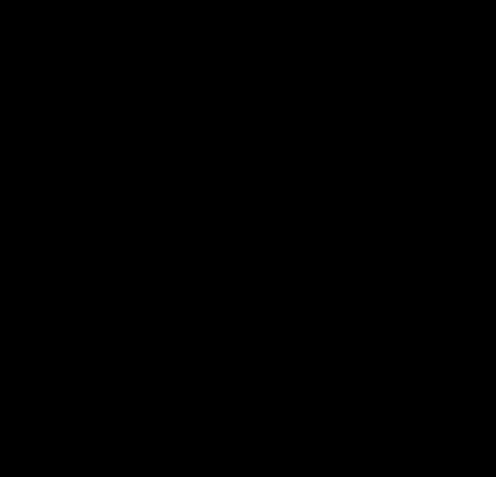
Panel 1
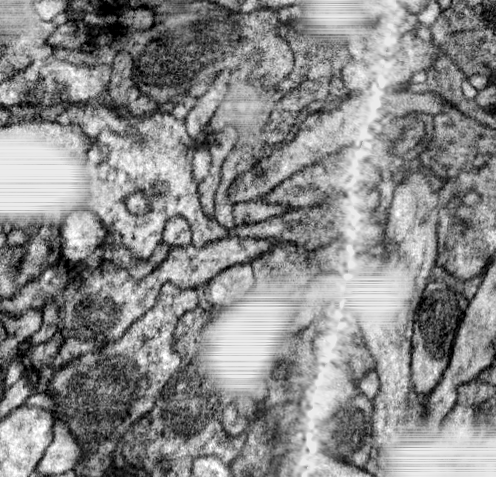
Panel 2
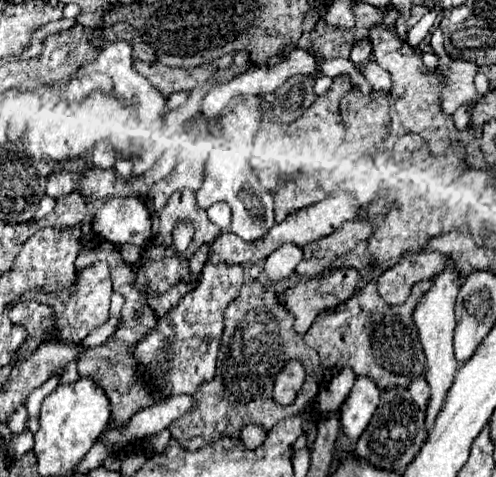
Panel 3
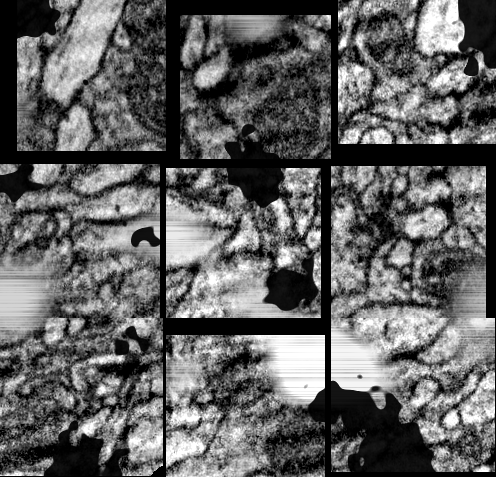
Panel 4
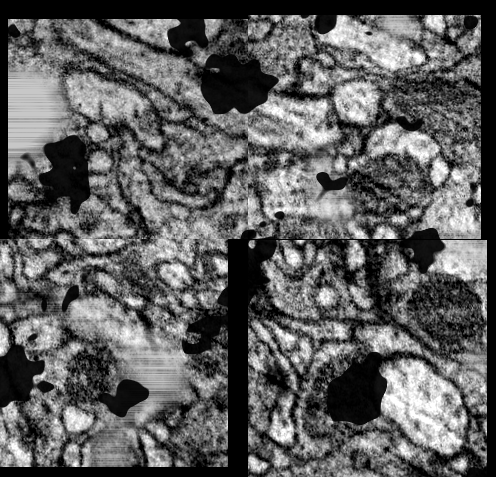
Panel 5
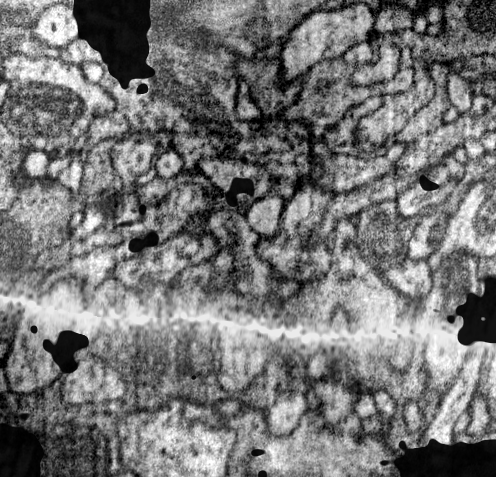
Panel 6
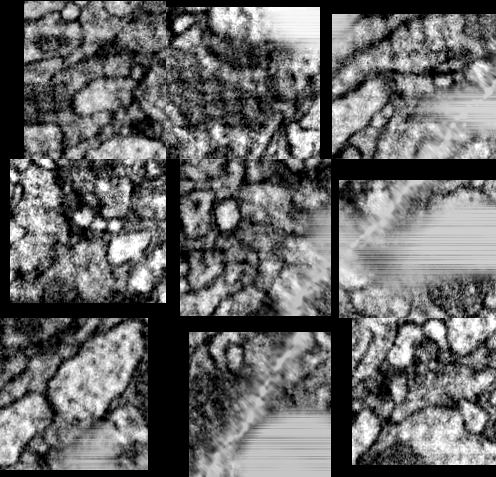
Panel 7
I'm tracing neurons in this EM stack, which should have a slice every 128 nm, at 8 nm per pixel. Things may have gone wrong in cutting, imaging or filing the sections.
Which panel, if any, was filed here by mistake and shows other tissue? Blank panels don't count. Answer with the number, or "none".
none

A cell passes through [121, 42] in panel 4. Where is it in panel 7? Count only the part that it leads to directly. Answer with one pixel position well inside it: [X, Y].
[475, 420]

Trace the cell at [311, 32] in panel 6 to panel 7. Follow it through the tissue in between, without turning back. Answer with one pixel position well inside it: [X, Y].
[346, 115]

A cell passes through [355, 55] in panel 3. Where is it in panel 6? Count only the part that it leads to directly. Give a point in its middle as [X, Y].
[361, 54]

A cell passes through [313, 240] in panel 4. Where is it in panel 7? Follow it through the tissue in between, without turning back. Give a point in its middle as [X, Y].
[228, 214]

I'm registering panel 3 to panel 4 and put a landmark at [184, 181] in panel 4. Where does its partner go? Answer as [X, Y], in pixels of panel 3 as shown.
[343, 276]

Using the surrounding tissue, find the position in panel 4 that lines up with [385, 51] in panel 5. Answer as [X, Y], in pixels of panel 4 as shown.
[488, 389]

